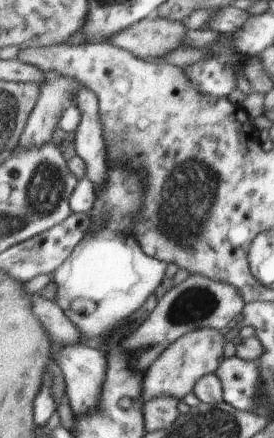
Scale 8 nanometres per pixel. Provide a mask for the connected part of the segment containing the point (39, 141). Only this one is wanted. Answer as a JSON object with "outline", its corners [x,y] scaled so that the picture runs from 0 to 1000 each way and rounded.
{"outline":[[[175,162],[161,171],[175,176],[175,185],[146,194],[153,221],[77,313],[88,340],[153,340],[161,331],[190,326],[197,299],[219,290],[234,258],[263,240],[288,240],[274,226],[292,221],[299,185],[285,176],[226,171],[212,162]]]}

